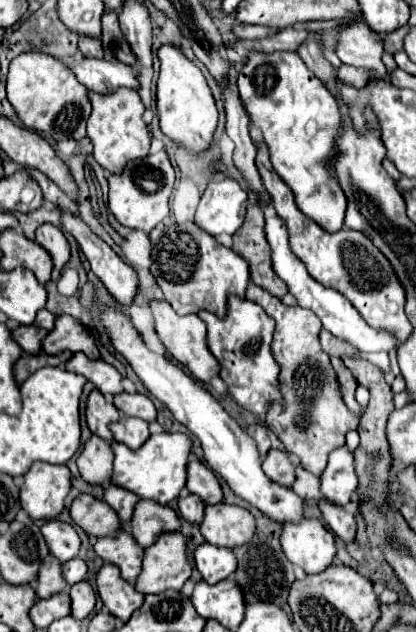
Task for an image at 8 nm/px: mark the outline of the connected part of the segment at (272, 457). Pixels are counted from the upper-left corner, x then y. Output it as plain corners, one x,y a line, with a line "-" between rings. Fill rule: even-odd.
270,450
262,462
262,470
272,482
278,482
280,486
290,488
294,484
294,464
282,450

